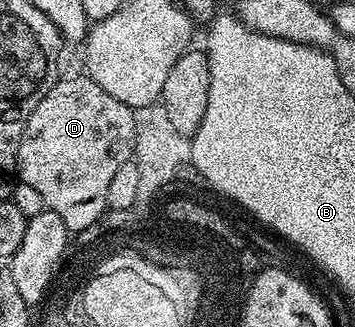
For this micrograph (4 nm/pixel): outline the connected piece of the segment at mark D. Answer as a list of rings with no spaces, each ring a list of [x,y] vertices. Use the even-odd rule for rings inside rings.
[[[88,76],[82,78],[59,77],[58,83],[32,108],[22,139],[18,145],[17,177],[24,184],[36,188],[48,210],[64,220],[66,229],[79,232],[96,224],[108,210],[108,187],[116,171],[134,157],[136,134],[135,111],[120,104],[116,96],[108,96],[100,84]]]

